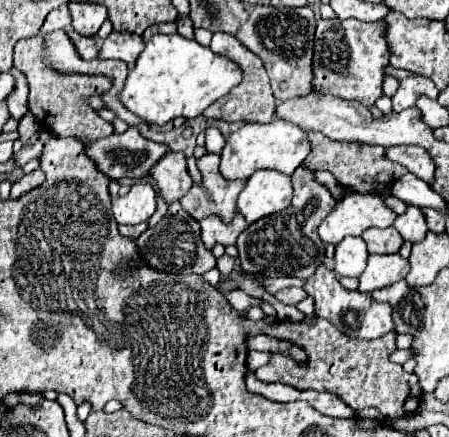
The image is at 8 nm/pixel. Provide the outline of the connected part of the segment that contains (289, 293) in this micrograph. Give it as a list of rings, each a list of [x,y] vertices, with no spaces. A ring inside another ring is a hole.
[[[283,288],[283,290],[277,292],[275,296],[277,296],[277,300],[282,303],[293,306],[299,304],[303,298],[307,298],[307,294],[305,294],[303,288]]]

